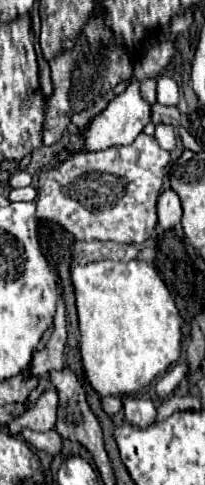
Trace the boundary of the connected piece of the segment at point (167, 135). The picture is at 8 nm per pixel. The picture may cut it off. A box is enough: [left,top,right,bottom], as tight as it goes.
[155,124,175,150]

